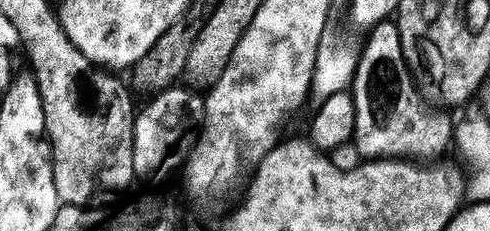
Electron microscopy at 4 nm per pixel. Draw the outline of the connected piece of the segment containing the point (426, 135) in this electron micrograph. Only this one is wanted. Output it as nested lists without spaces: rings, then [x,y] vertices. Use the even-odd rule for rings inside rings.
[[[387,20],[379,23],[371,31],[370,40],[367,39],[360,57],[360,63],[353,78],[352,95],[356,104],[356,126],[353,138],[353,147],[364,157],[364,160],[377,161],[388,157],[404,158],[410,154],[416,158],[434,158],[442,155],[451,147],[455,139],[456,116],[455,112],[465,106],[460,102],[456,104],[444,104],[434,98],[436,86],[432,82],[436,80],[434,72],[422,69],[422,64],[416,58],[416,68],[410,68],[410,94],[414,94],[412,104],[397,101],[392,112],[392,130],[380,128],[375,114],[372,112],[372,98],[368,91],[372,88],[372,78],[376,77],[380,70],[388,67],[392,70],[396,66],[394,62],[394,34],[400,34],[394,20]],[[416,90],[416,92],[414,92]]]

